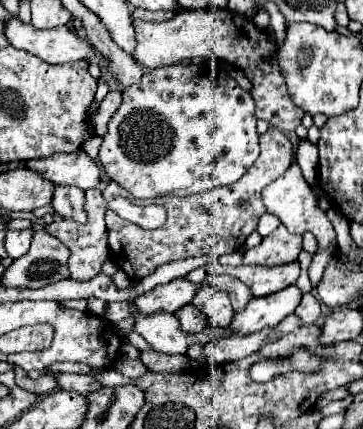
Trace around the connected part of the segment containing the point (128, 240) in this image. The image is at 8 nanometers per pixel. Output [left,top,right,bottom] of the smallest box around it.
[107,128,293,280]

